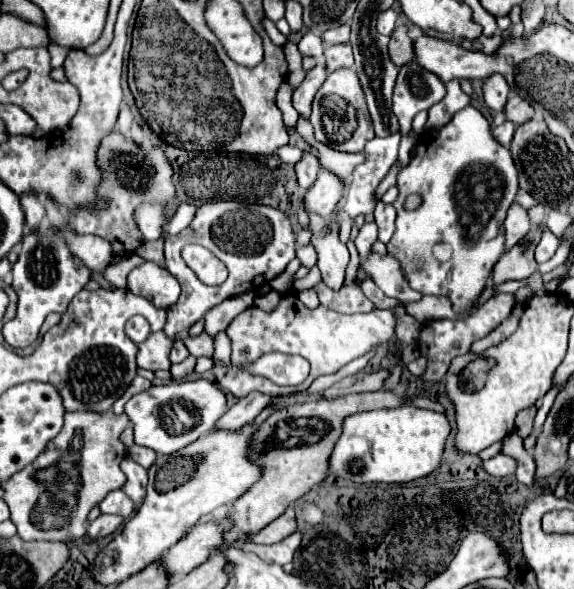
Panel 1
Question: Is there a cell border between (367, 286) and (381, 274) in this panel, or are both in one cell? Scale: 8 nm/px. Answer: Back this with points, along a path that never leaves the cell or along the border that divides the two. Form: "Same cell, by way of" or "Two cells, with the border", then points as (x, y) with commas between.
Two cells, with the border (367, 278), (372, 278), (372, 281), (374, 281), (374, 283), (376, 283), (376, 285), (388, 297), (398, 299), (398, 301), (400, 301), (400, 304)

